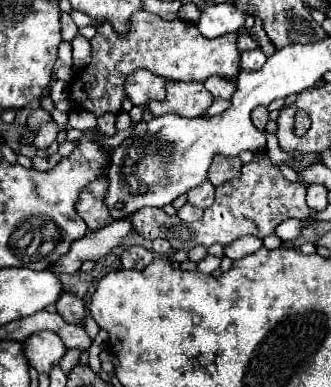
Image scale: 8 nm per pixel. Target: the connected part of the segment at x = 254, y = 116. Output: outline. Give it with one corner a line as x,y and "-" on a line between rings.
267,107
255,109
255,113
251,113
251,121
253,121
253,125
255,125
257,129
265,131
265,125
267,125
267,121
269,121
269,111
267,111

